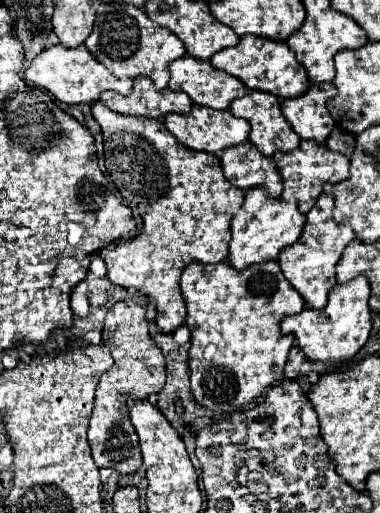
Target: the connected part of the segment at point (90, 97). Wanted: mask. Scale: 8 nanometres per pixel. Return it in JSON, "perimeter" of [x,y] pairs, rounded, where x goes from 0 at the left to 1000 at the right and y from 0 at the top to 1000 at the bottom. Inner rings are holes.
{"perimeter":[[[147,86],[111,105],[89,113],[89,121],[68,133],[68,156],[89,160],[95,168],[126,175],[142,191],[153,191],[168,203],[216,203],[216,199],[253,199],[263,179],[295,175],[321,187],[337,187],[347,179],[347,156],[311,156],[300,152],[232,97],[226,90],[205,94],[168,94],[163,86]]]}

